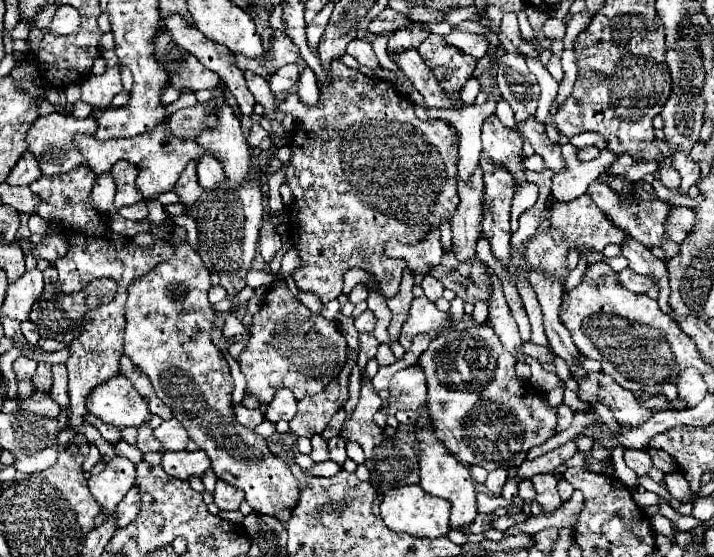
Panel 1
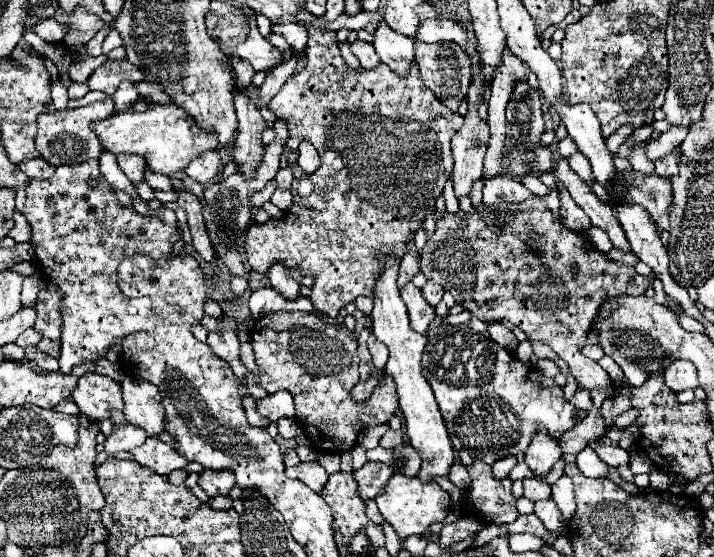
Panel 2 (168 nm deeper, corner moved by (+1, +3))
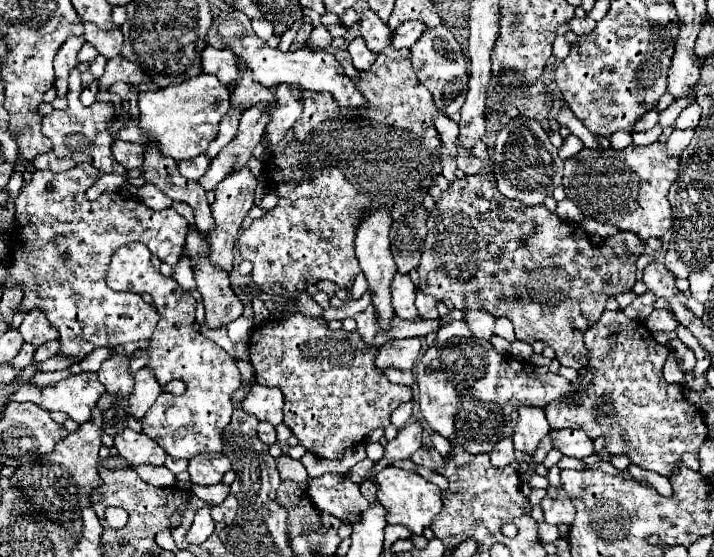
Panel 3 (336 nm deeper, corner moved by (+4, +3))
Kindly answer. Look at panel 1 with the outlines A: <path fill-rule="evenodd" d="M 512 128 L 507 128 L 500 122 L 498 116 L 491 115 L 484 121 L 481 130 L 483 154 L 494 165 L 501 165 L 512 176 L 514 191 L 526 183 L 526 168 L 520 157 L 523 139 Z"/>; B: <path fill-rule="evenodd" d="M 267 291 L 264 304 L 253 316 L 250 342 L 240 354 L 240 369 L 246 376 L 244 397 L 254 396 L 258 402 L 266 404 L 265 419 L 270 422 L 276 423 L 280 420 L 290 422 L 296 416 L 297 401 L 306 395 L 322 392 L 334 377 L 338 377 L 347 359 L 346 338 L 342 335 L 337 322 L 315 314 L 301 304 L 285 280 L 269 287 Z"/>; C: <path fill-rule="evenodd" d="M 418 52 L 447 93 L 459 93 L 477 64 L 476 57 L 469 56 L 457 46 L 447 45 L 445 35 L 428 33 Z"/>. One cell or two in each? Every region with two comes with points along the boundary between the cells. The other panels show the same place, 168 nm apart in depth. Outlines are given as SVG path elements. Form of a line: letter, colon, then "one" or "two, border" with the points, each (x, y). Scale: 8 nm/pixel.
A: one
B: two, border (297, 400), (288, 388), (280, 388), (267, 405)
C: one

